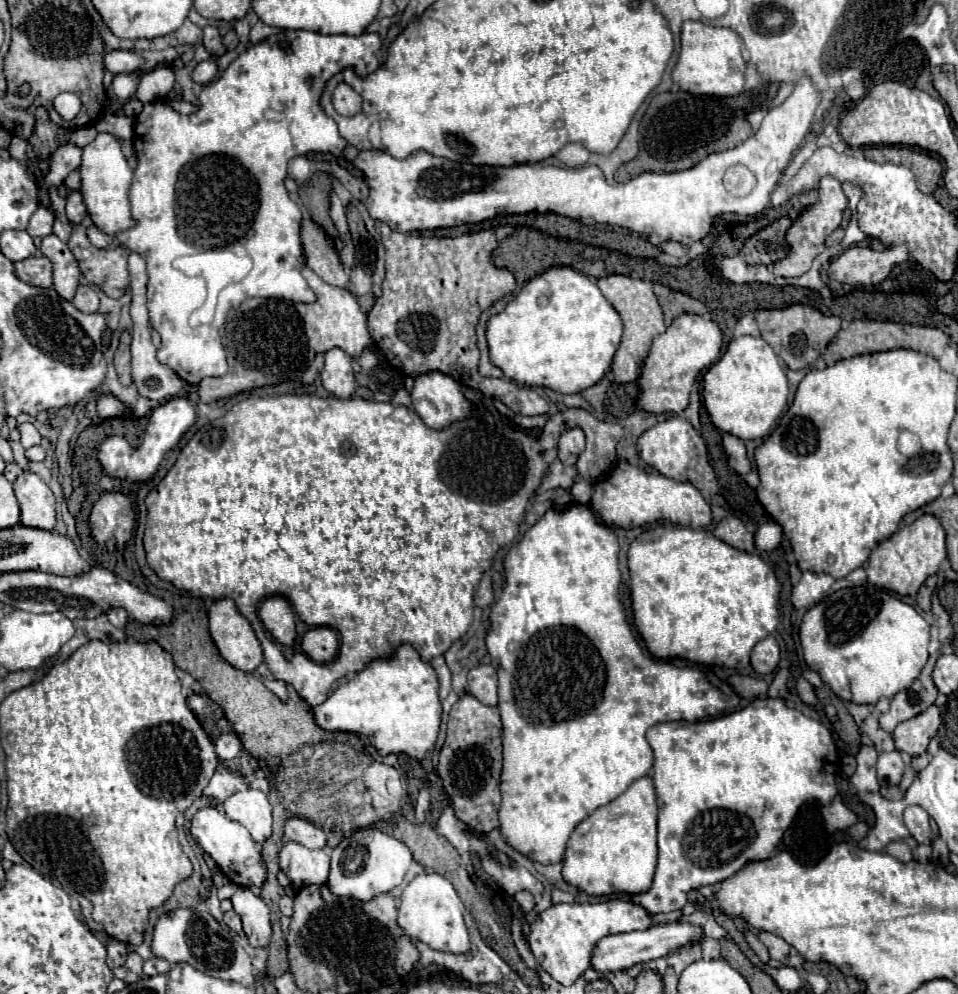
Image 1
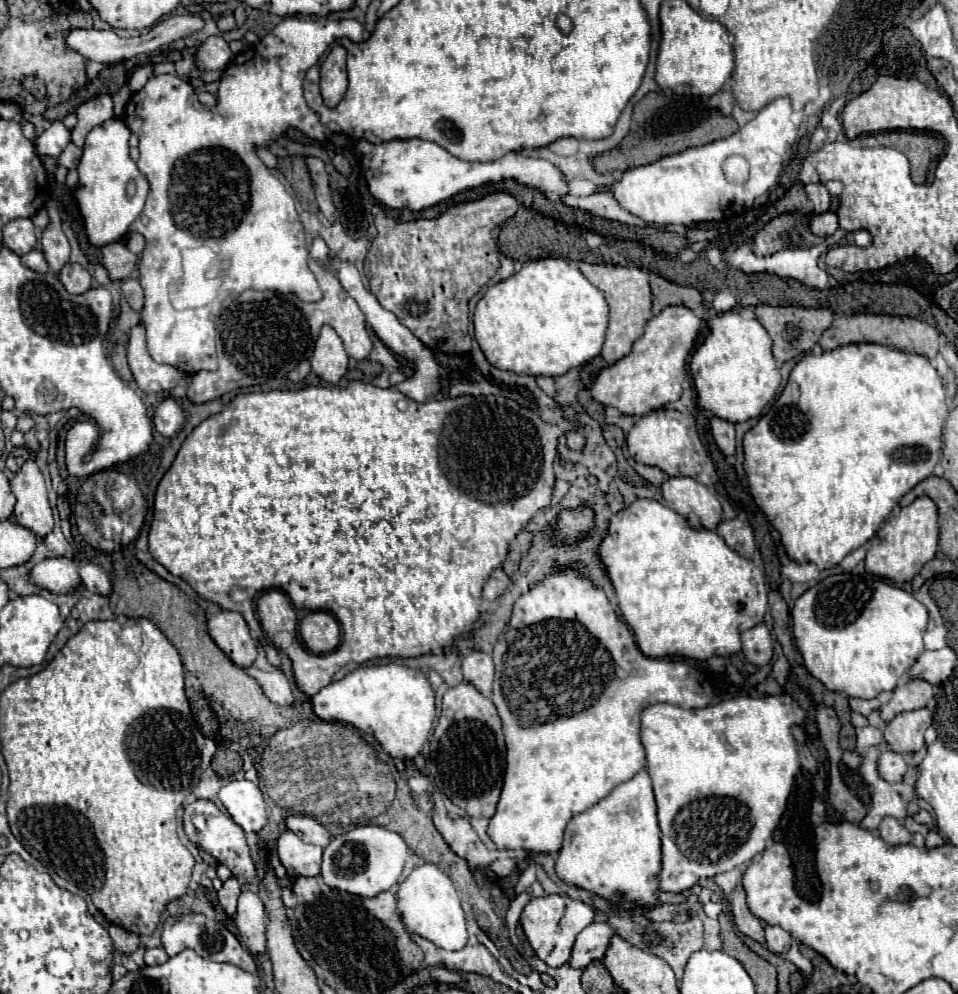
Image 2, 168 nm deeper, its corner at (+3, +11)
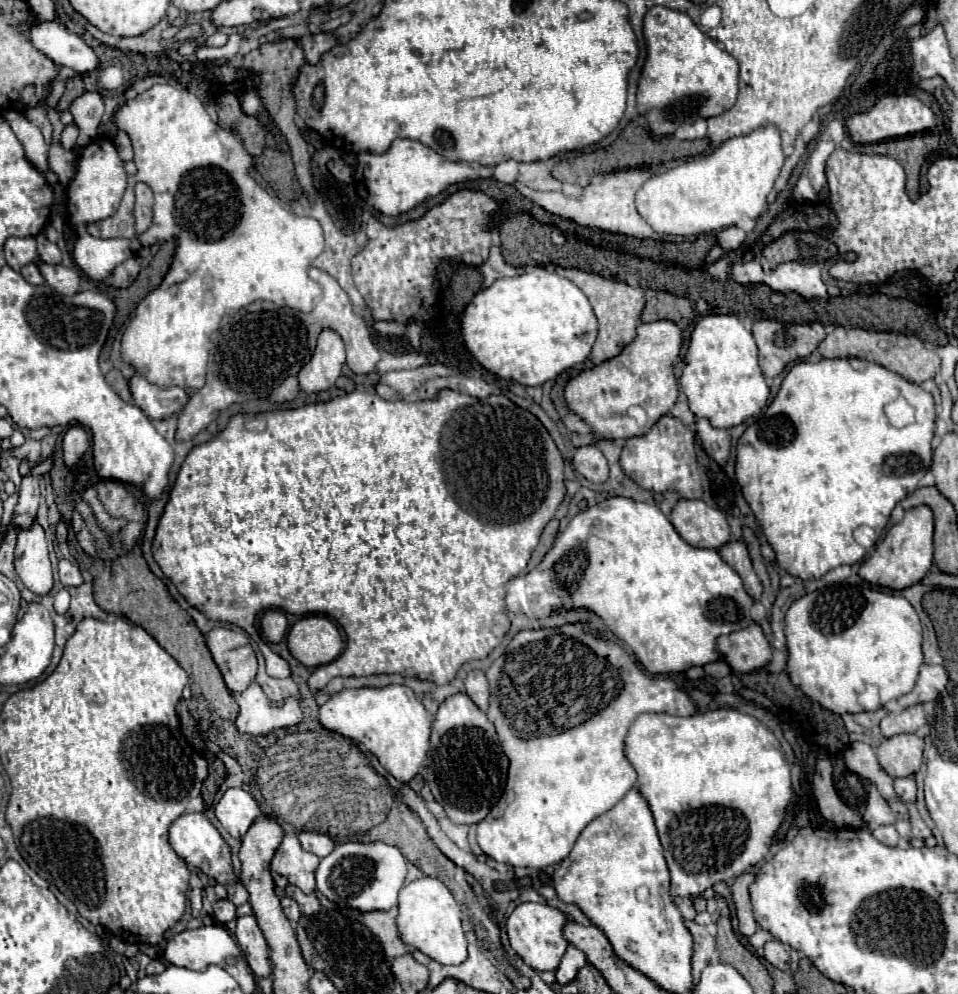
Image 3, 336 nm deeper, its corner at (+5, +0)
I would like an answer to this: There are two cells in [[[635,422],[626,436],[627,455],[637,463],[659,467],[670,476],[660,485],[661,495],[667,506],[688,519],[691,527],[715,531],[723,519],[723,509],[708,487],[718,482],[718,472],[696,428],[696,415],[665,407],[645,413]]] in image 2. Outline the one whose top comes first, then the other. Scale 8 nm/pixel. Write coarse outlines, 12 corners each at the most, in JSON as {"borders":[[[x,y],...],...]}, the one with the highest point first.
{"borders":[[[645,413],[626,436],[637,463],[718,482],[696,415]],[[692,477],[660,485],[665,504],[691,527],[715,531],[720,501]]]}

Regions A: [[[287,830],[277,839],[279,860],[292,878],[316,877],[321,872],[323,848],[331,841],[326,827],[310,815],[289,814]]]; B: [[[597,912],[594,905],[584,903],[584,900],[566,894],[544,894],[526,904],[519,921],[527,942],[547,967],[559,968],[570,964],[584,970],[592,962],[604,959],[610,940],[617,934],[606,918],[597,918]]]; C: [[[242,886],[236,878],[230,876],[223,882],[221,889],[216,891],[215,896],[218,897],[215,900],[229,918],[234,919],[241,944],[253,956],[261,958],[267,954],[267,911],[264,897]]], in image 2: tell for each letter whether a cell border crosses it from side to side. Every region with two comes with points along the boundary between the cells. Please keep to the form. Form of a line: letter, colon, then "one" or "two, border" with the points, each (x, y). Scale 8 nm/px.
A: two, border (287, 830), (291, 830), (308, 843), (318, 844), (323, 847)
B: two, border (596, 917), (575, 937), (569, 963)
C: two, border (242, 888), (236, 899), (234, 918)

